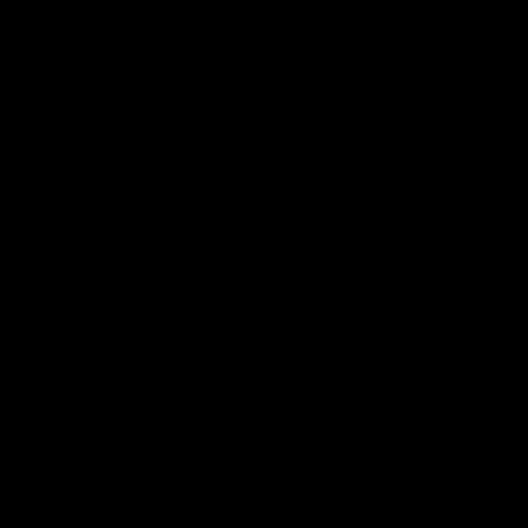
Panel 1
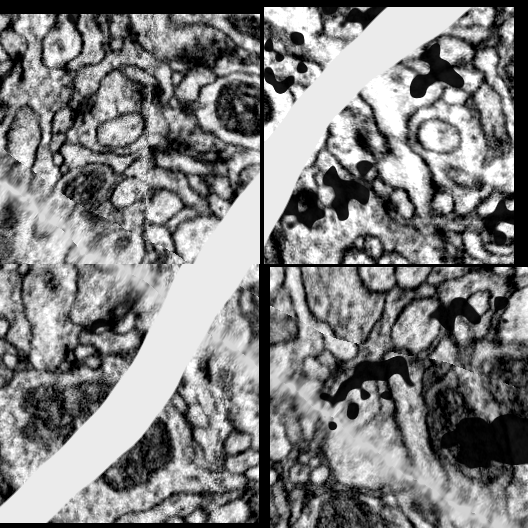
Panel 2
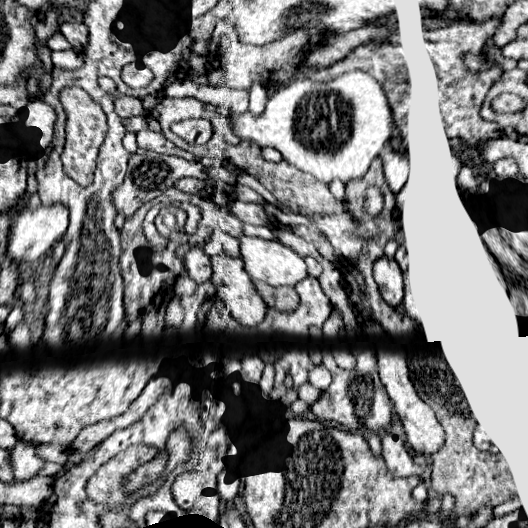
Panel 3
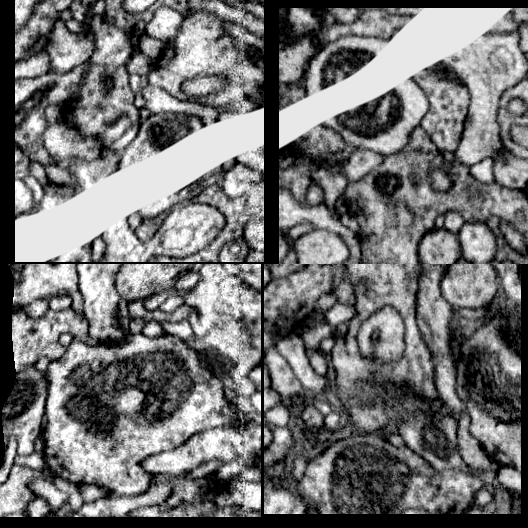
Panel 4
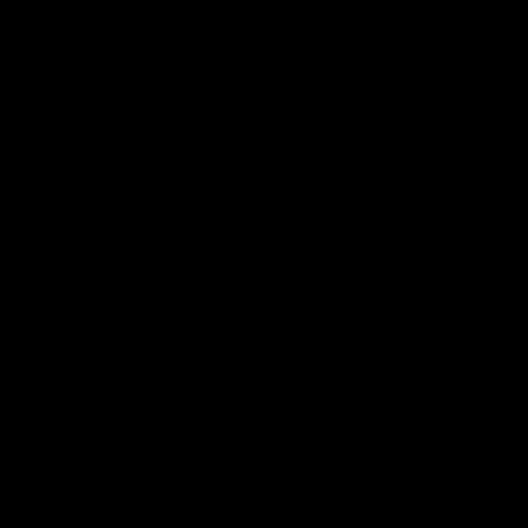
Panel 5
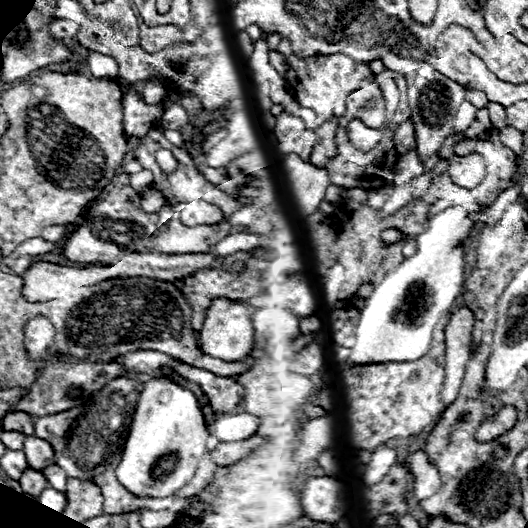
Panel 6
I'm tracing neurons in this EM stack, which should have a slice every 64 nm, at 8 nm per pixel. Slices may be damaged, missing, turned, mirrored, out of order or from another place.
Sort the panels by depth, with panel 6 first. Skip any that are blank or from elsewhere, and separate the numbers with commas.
6, 3, 2, 4

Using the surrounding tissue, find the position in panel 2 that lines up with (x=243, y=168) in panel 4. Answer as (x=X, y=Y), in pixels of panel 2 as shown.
(x=132, y=180)

